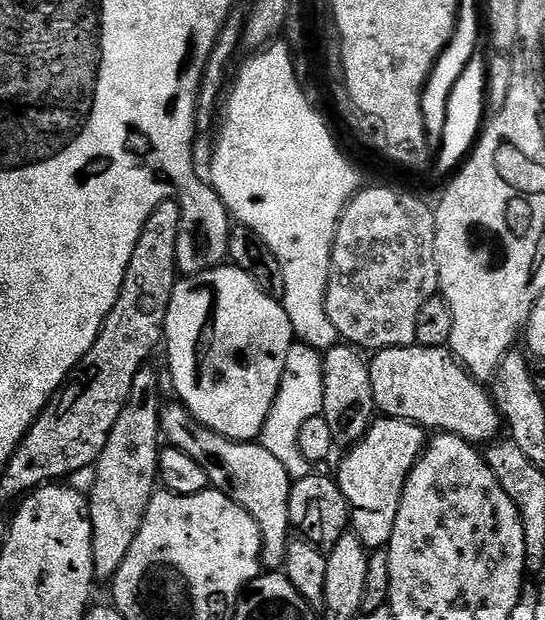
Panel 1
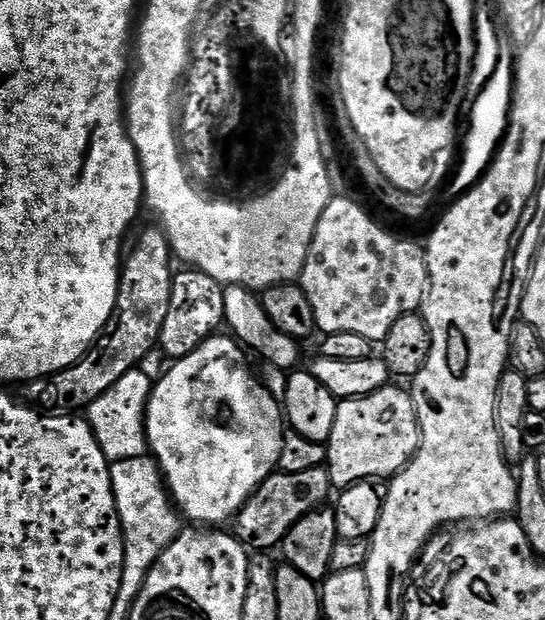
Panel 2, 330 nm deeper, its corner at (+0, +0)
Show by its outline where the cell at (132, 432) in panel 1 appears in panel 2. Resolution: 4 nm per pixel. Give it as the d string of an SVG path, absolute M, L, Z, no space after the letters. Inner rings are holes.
M199 270L177 271L172 277L170 290L170 311L166 313L166 322L162 322L159 351L169 356L169 361L175 362L186 358L202 342L221 331L224 318L224 289L225 285L218 283L210 274Z

